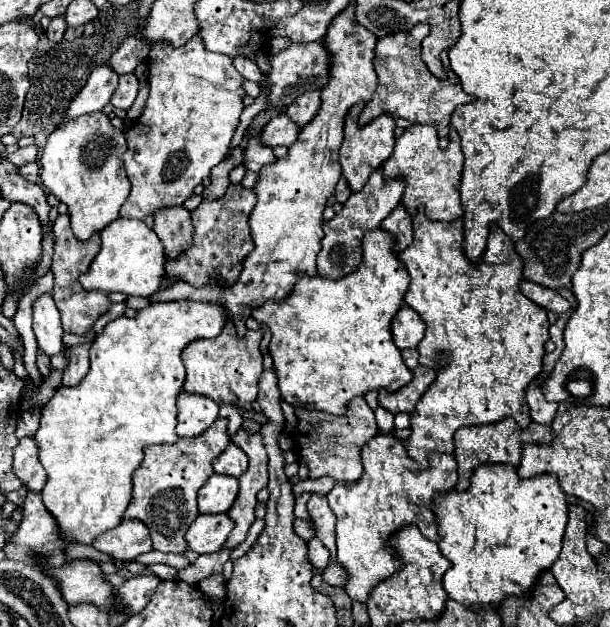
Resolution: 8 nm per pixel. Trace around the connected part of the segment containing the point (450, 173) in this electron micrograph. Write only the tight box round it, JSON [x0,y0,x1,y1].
[383,124,463,222]

